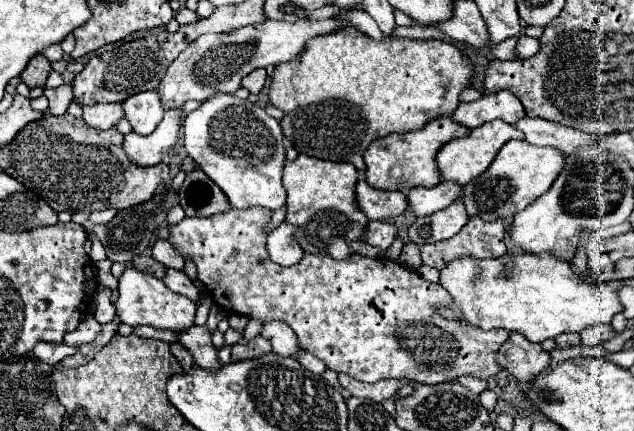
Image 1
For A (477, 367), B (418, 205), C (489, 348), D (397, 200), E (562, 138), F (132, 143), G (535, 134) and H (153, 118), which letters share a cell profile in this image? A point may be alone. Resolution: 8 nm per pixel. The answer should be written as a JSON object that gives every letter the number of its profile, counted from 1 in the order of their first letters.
{"A":1,"B":2,"C":1,"D":3,"E":4,"F":5,"G":4,"H":6}

